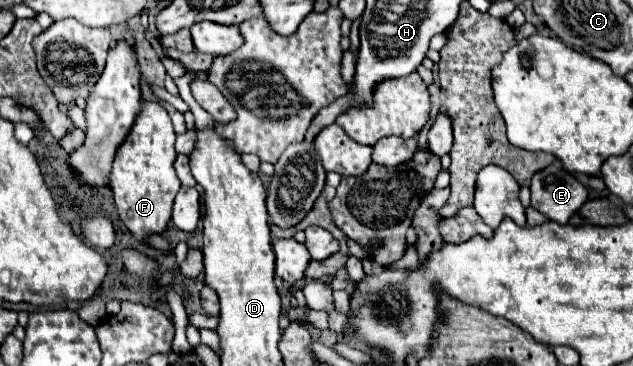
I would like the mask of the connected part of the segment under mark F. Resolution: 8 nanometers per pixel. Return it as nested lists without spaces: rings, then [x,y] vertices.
[[[143,102],[127,140],[117,150],[111,170],[111,190],[119,218],[133,238],[147,242],[151,234],[163,234],[171,220],[171,206],[181,184],[175,174],[173,162],[177,152],[173,148],[175,132],[167,110],[159,102]]]

